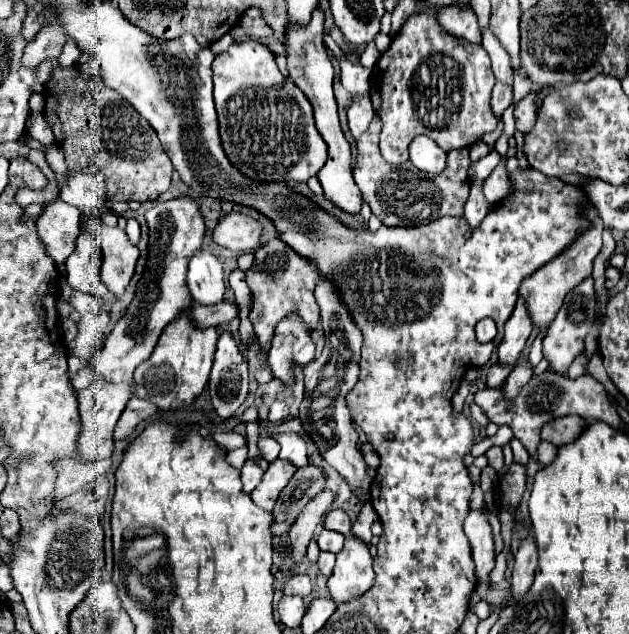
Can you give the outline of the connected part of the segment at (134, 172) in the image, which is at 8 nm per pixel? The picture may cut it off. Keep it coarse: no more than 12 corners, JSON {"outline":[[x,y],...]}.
{"outline":[[57,66],[43,116],[67,170],[107,200],[149,202],[173,164],[115,90]]}

